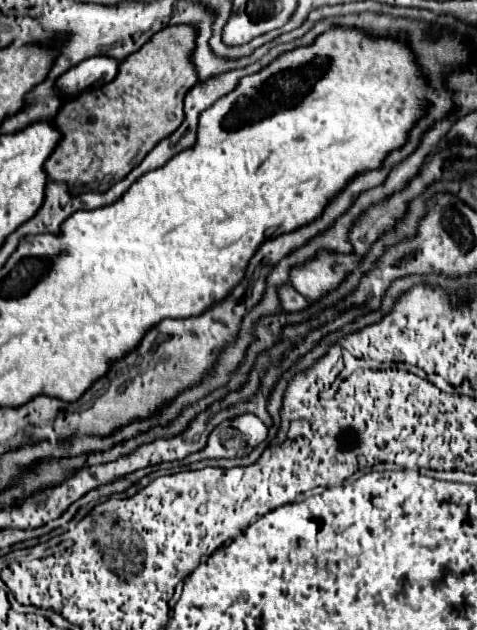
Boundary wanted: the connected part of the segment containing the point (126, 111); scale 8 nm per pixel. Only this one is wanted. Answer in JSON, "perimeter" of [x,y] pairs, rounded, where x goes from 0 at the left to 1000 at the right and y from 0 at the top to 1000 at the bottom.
{"perimeter":[[[400,40],[350,43],[254,97],[237,129],[136,160],[115,186],[132,221],[94,259],[103,284],[140,290],[153,310],[224,303],[262,284],[338,221],[354,217],[388,186],[384,157],[392,144],[417,129],[400,100],[409,59],[413,49]]]}

